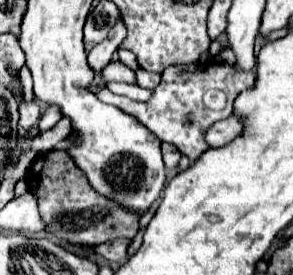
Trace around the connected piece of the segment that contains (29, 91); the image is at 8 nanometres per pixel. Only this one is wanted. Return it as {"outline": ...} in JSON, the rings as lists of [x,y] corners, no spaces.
{"outline":[[[23,66],[23,70],[21,70],[21,80],[23,80],[23,101],[27,103],[34,101],[32,76],[25,66]]]}

